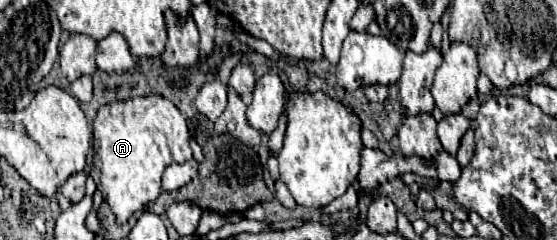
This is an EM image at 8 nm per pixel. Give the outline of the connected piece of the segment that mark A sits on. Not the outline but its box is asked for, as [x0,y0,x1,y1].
[94,94,192,224]

